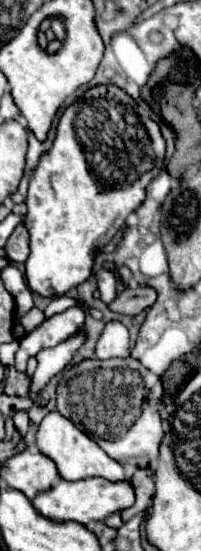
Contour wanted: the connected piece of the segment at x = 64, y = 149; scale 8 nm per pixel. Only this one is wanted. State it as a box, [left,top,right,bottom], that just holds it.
[25,86,165,298]

